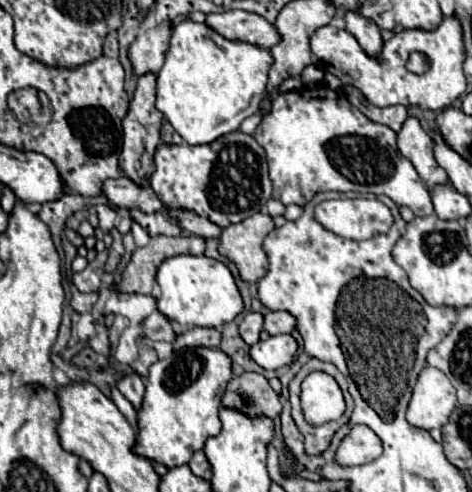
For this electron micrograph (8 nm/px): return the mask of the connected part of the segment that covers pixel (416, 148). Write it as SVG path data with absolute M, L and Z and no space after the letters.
M408 117L398 131L398 149L408 161L412 161L428 189L438 183L450 183L446 171L434 159L432 137L422 129L416 117Z

